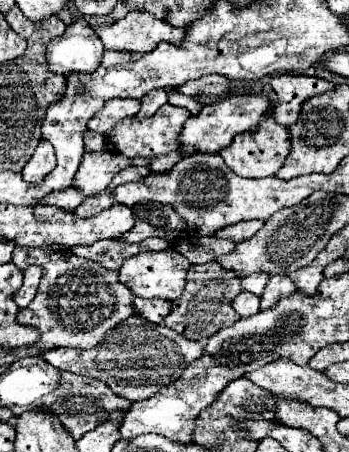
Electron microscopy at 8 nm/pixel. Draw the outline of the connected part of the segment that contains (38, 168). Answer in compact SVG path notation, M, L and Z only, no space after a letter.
M40 139L34 155L26 163L26 167L22 169L22 177L24 177L24 181L38 185L38 181L42 181L42 177L46 177L54 169L54 165L56 165L54 147L48 141Z

